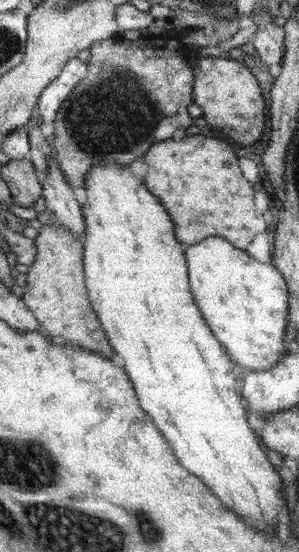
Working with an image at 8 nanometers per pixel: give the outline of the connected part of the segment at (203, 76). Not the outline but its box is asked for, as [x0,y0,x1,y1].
[193,57,267,145]

